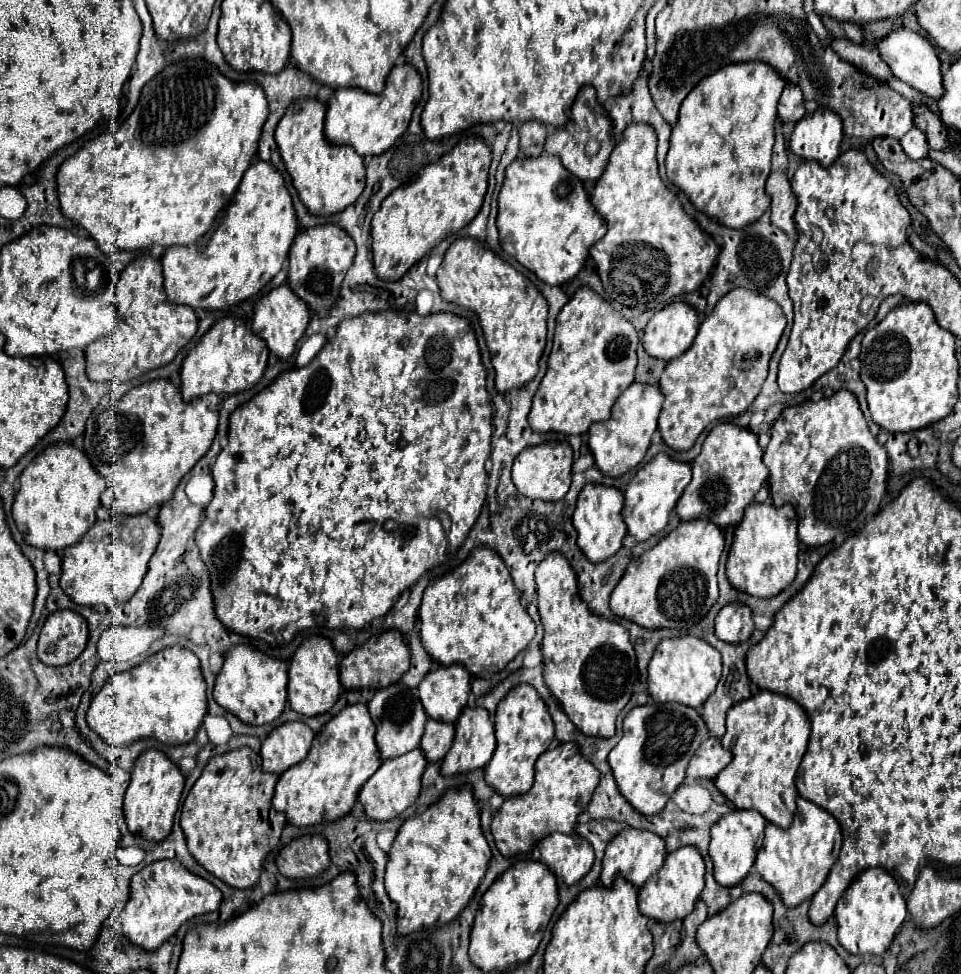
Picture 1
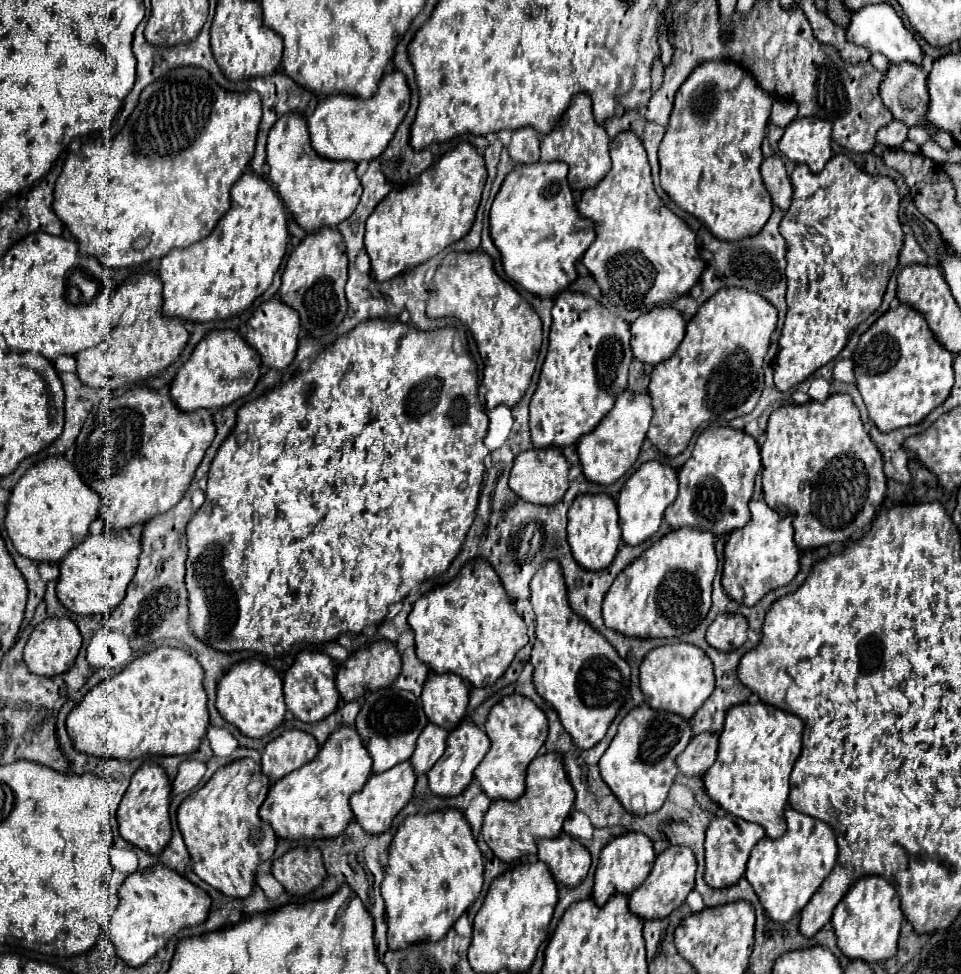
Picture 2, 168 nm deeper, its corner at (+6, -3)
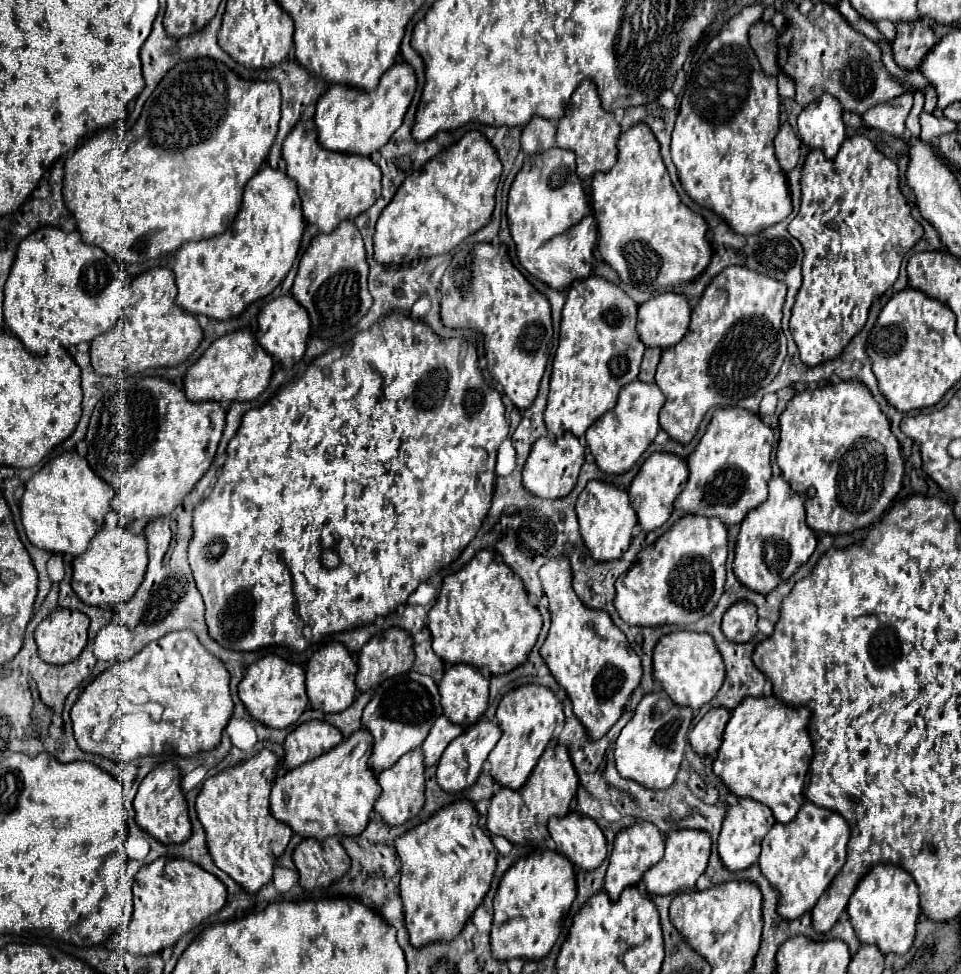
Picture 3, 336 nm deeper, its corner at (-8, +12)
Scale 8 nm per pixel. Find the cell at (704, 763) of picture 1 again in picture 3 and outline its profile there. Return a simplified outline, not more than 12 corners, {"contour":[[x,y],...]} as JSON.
{"contour":[[710,709],[690,731],[694,753],[714,755],[730,711]]}

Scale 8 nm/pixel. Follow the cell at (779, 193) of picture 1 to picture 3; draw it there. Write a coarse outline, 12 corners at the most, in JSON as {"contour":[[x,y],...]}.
{"contour":[[788,123],[774,139],[778,165],[790,173],[800,159],[800,139]]}

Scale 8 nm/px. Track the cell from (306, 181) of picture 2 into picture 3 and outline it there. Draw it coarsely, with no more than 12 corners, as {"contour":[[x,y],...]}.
{"contour":[[312,119],[284,141],[306,221],[330,233],[378,199],[370,157],[318,143]]}

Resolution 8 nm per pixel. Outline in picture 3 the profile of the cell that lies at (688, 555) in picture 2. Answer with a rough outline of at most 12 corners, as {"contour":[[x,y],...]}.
{"contour":[[686,515],[616,581],[638,627],[690,625],[726,583],[728,529]]}

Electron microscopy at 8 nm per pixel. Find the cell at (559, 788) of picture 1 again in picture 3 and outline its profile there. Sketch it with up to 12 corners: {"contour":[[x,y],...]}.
{"contour":[[564,745],[548,747],[528,783],[502,787],[486,825],[514,845],[550,837],[578,775]]}

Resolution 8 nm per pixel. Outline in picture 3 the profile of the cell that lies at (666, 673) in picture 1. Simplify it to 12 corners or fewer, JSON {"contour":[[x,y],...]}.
{"contour":[[708,633],[654,647],[654,677],[676,705],[700,709],[724,681]]}

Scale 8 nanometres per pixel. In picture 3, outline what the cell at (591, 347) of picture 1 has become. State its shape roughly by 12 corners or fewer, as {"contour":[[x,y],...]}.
{"contour":[[598,275],[562,309],[544,421],[586,429],[638,377],[638,305]]}

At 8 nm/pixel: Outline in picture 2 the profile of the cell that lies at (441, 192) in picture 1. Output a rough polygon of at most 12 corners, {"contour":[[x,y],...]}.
{"contour":[[470,142],[366,220],[386,282],[462,240],[484,160]]}

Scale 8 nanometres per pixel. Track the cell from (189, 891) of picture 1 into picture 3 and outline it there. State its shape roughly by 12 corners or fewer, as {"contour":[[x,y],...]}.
{"contour":[[192,861],[136,873],[128,951],[160,953],[218,913],[226,887]]}

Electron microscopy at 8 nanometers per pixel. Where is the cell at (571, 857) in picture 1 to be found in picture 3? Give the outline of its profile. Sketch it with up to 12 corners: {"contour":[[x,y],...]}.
{"contour":[[570,811],[548,821],[558,853],[582,871],[608,855],[604,833]]}

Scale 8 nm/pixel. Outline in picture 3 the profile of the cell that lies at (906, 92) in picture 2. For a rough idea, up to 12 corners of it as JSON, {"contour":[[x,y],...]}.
{"contour":[[924,21],[896,25],[894,61],[914,73],[938,39]]}

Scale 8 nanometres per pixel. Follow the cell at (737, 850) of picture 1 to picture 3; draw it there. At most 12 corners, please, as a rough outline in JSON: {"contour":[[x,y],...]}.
{"contour":[[738,799],[718,837],[728,871],[754,865],[776,819],[764,803]]}

